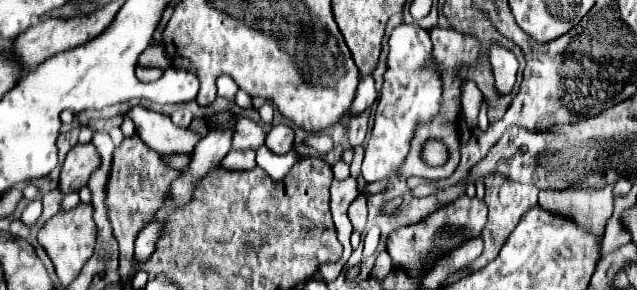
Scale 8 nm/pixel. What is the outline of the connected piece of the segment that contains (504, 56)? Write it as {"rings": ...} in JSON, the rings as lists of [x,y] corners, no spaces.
{"rings":[[[493,45],[489,51],[489,57],[491,57],[491,69],[495,75],[495,83],[497,83],[499,93],[509,93],[513,89],[515,75],[519,69],[515,55],[509,49]]]}

